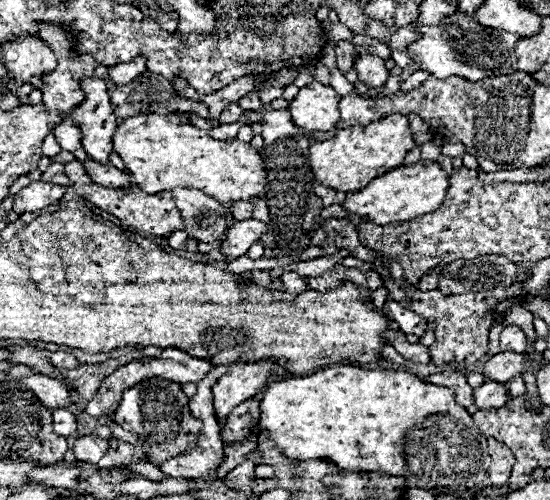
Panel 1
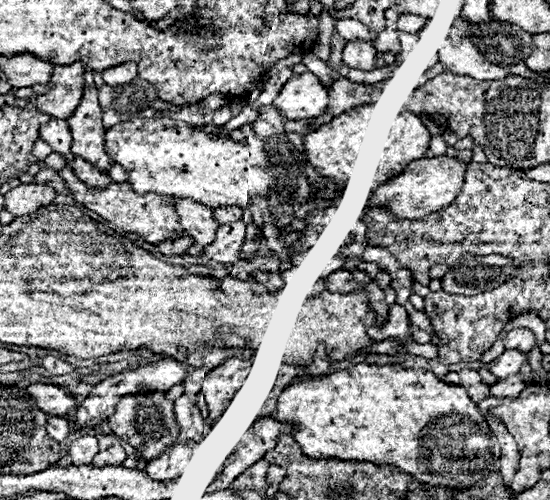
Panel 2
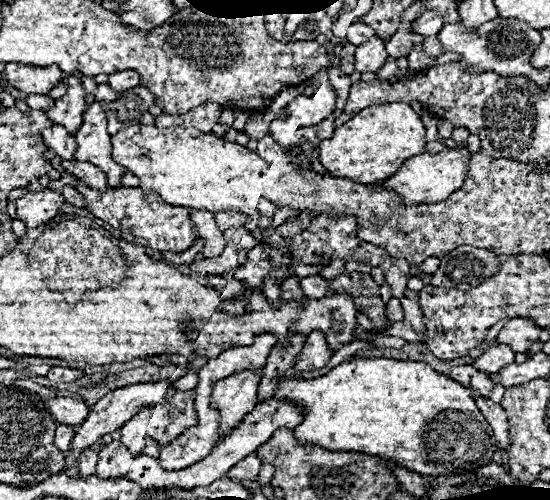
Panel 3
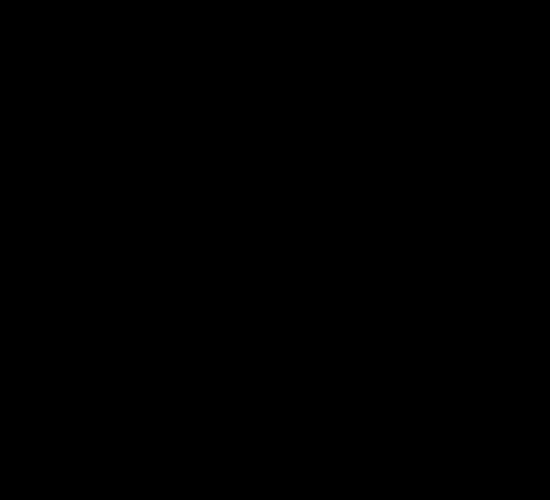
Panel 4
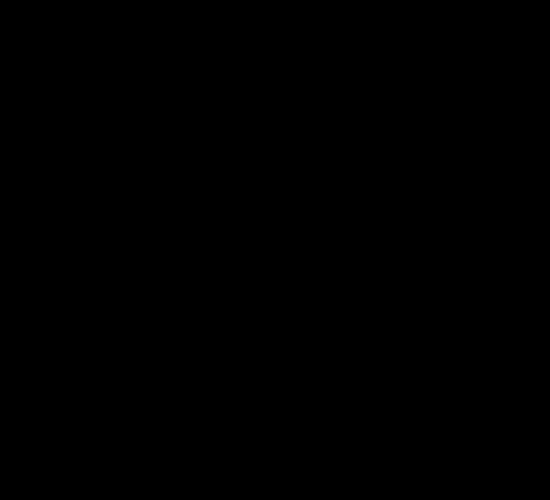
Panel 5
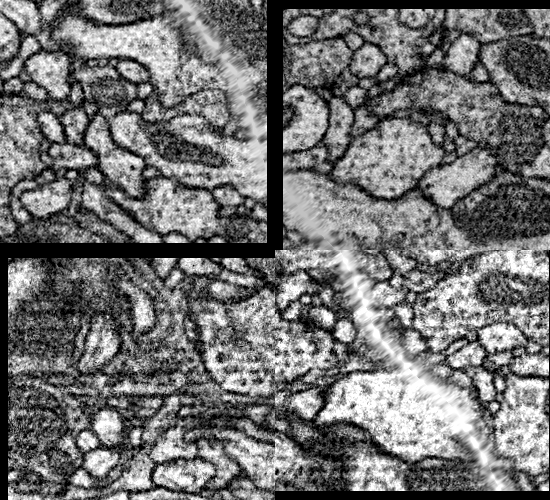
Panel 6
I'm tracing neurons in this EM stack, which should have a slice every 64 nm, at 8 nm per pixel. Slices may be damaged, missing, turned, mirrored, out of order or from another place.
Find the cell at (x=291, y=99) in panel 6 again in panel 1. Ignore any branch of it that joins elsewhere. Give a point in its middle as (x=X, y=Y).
(x=315, y=109)

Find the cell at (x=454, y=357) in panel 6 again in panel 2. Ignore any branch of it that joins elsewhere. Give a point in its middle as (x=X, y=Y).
(x=508, y=365)

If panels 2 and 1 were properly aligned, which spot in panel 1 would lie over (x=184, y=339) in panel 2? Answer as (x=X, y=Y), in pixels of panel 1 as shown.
(x=196, y=337)

